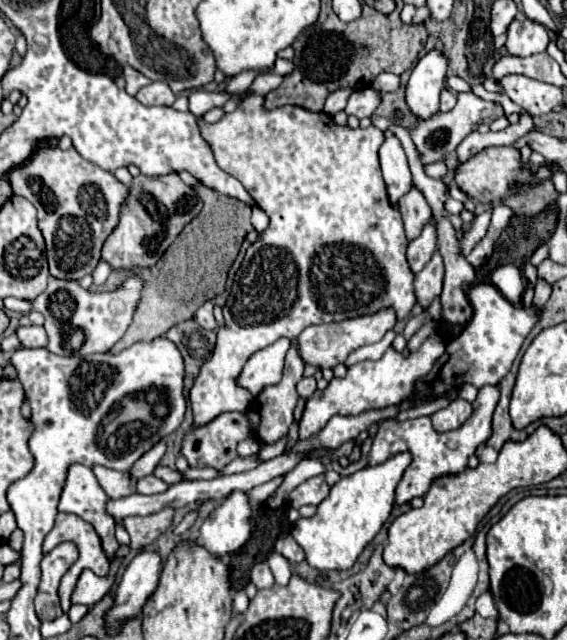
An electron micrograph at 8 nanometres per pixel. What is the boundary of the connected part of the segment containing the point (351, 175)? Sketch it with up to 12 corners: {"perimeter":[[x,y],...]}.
{"perimeter":[[252,95],[216,163],[270,223],[248,247],[196,427],[310,325],[416,303],[378,127]]}

